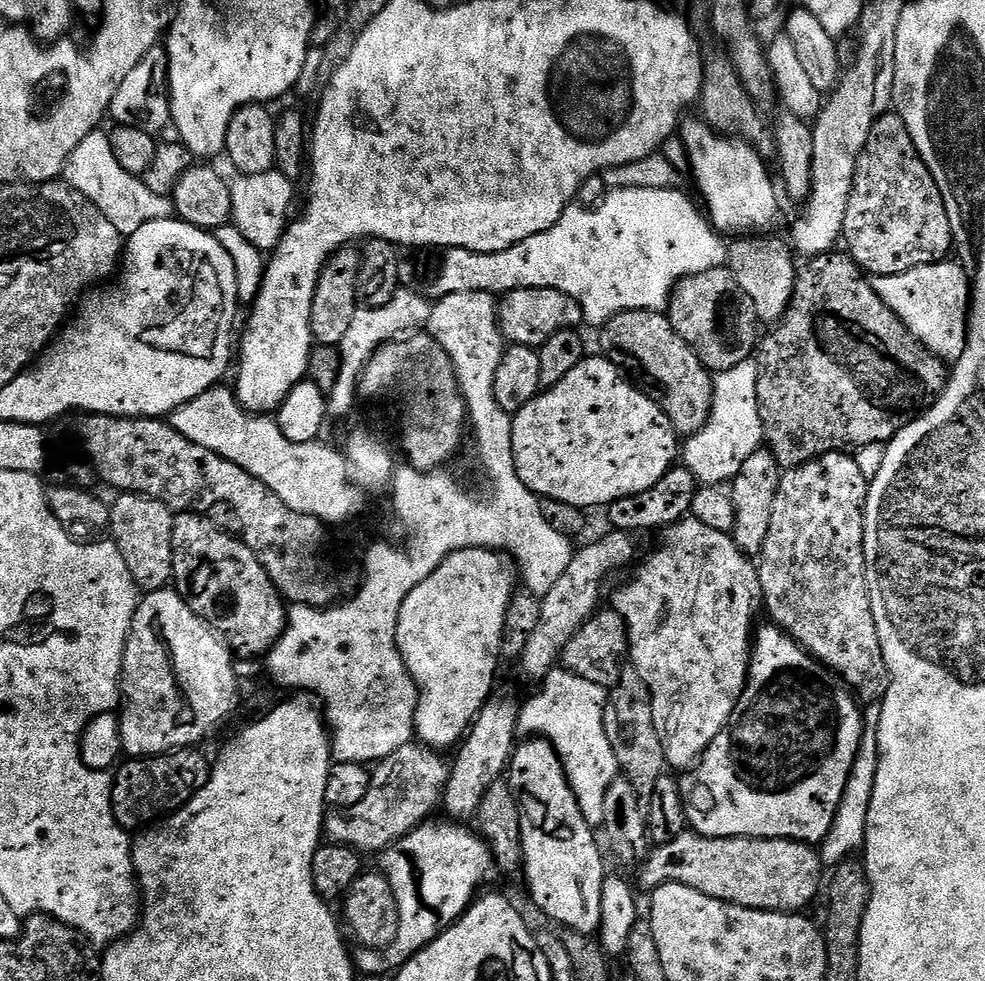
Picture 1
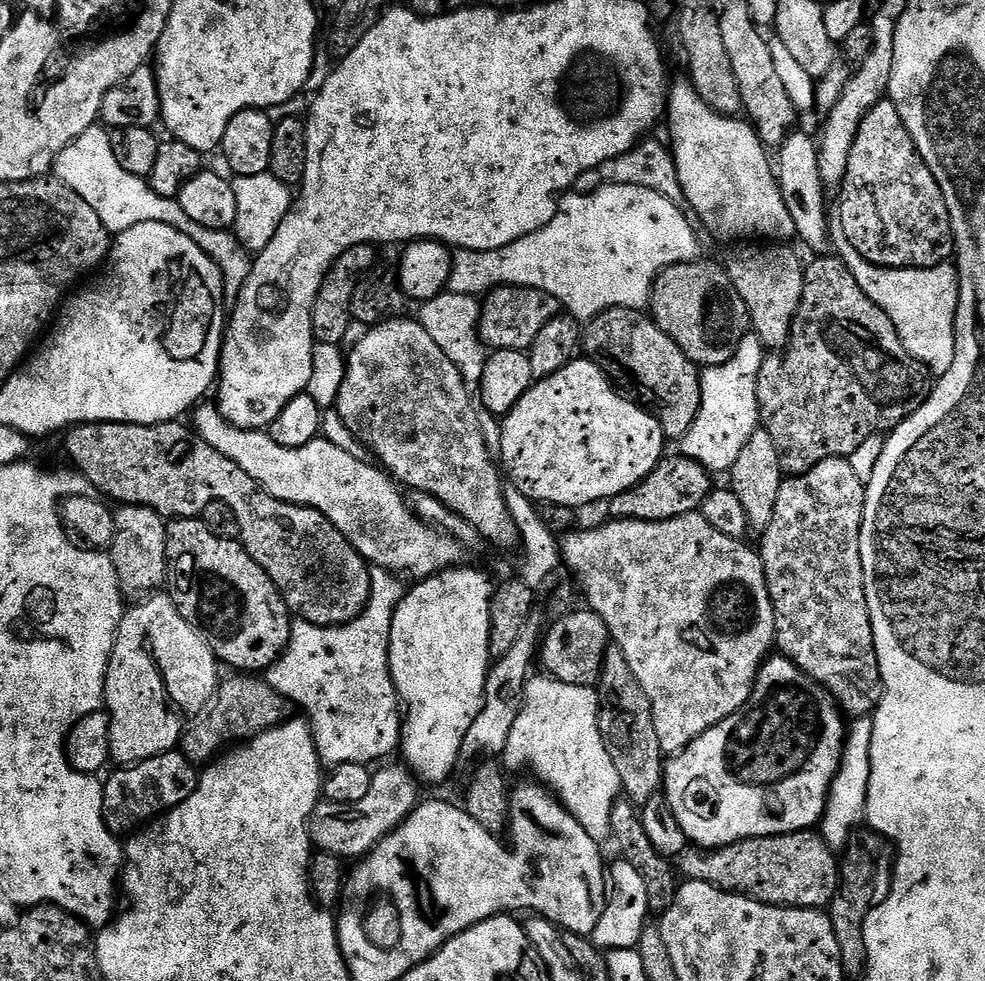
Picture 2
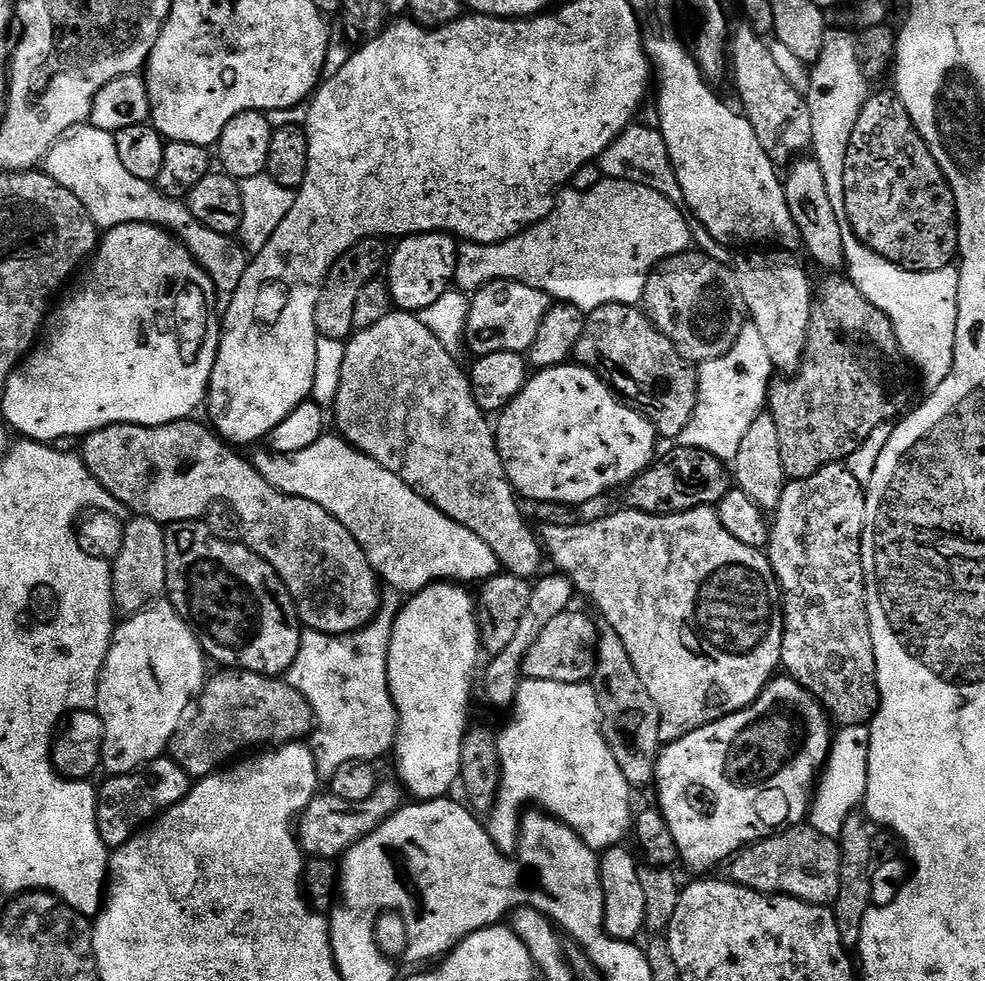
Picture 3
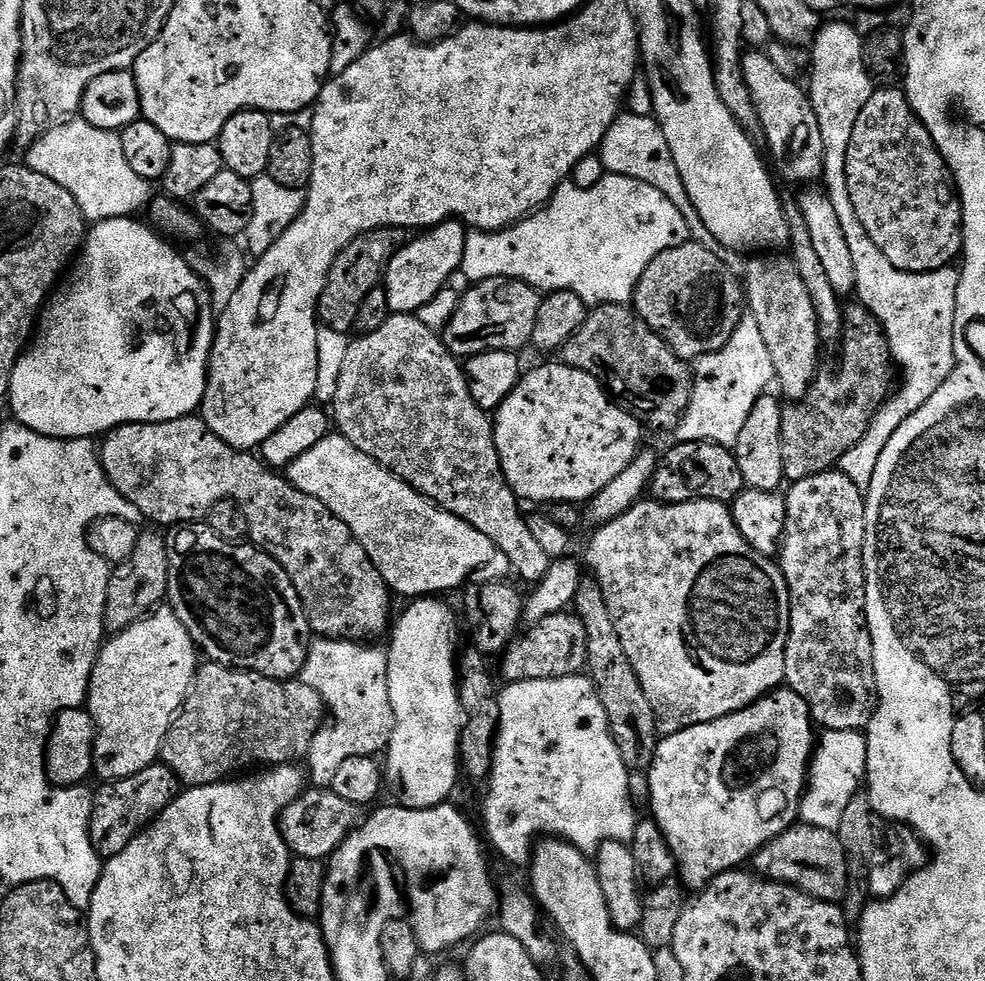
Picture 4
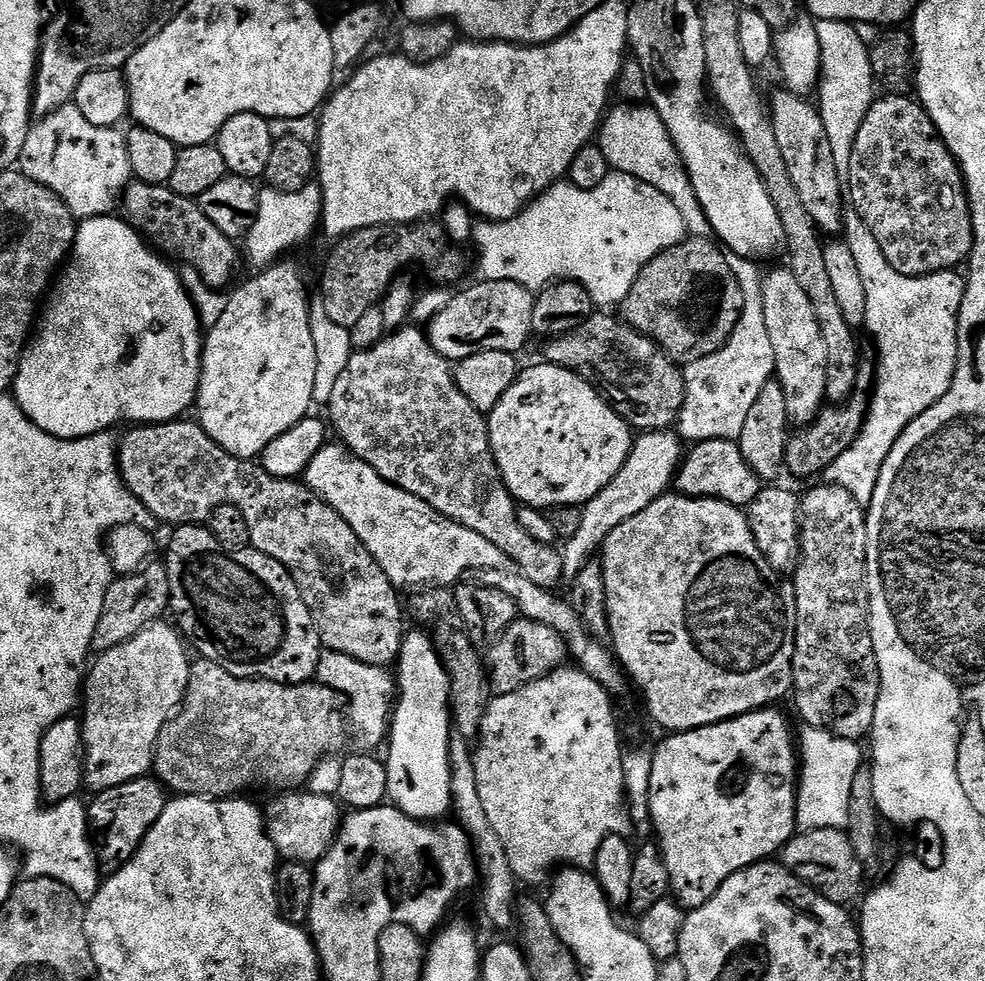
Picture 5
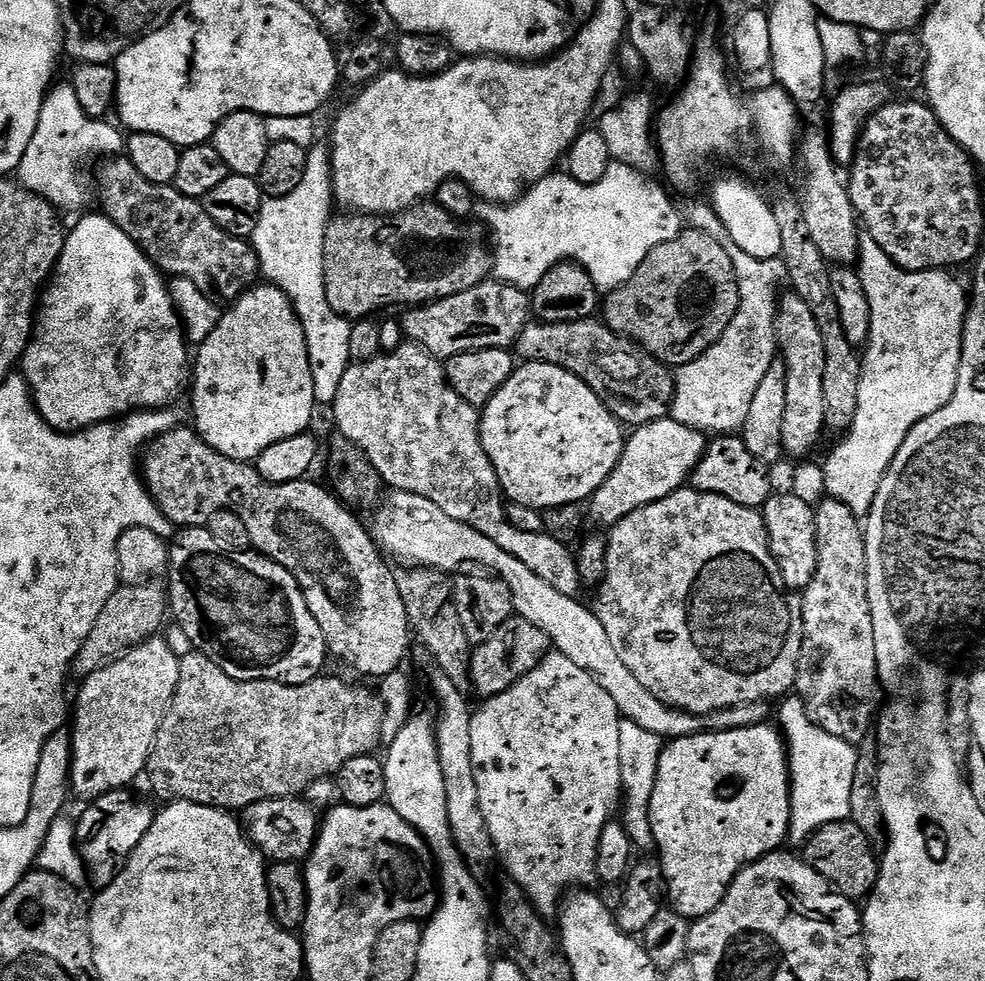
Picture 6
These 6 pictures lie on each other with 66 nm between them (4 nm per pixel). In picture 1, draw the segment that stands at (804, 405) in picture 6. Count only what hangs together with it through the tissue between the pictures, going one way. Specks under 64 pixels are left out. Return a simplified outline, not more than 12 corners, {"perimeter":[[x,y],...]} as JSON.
{"perimeter":[[768,234],[727,245],[726,267],[761,325],[784,317],[798,264]]}

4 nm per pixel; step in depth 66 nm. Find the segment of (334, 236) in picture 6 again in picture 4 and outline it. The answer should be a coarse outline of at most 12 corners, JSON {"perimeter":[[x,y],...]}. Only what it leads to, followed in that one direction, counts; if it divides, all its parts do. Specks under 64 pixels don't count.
{"perimeter":[[399,228],[346,246],[320,295],[318,320],[351,333],[359,306],[381,287],[404,247]]}

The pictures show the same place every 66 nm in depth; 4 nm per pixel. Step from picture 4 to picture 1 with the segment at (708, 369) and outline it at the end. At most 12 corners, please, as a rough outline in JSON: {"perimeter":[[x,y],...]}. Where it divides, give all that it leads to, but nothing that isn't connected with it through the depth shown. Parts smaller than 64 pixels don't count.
{"perimeter":[[751,359],[712,382],[706,426],[682,444],[704,486],[724,486],[761,451]]}

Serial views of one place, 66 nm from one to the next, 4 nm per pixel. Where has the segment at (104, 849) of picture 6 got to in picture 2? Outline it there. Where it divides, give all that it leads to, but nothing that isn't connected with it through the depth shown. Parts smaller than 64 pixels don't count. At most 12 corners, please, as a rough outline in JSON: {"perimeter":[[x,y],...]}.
{"perimeter":[[180,750],[103,781],[117,838],[186,802],[201,777]]}

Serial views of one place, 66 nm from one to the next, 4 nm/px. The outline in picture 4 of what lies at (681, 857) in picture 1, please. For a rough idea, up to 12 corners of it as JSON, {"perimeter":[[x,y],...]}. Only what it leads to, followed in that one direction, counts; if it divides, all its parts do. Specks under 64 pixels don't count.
{"perimeter":[[803,822],[754,857],[755,875],[829,902],[848,894],[839,835]]}

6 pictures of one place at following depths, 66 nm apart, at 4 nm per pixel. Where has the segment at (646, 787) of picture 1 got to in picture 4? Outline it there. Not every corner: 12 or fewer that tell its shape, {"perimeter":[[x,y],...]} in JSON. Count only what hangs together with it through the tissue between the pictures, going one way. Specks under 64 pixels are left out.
{"perimeter":[[581,579],[586,672],[630,770],[652,767],[654,706],[622,650],[606,594]]}

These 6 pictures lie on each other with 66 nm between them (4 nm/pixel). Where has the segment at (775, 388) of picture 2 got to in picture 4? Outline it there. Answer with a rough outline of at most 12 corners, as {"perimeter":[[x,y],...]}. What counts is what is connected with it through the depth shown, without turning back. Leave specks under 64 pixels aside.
{"perimeter":[[845,307],[840,369],[782,414],[782,470],[833,471],[894,391],[882,326]]}

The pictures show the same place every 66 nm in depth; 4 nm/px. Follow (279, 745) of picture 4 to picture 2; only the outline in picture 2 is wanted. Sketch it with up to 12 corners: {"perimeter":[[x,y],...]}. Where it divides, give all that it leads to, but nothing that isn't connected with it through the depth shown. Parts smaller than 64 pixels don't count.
{"perimeter":[[225,679],[183,735],[197,766],[285,723],[289,701],[267,679]]}

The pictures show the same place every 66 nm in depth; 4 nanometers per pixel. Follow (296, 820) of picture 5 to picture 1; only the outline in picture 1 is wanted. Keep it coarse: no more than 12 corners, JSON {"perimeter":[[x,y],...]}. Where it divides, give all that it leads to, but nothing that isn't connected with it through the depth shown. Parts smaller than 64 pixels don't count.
{"perimeter":[[413,742],[379,761],[324,836],[383,853],[441,807],[450,764]]}

